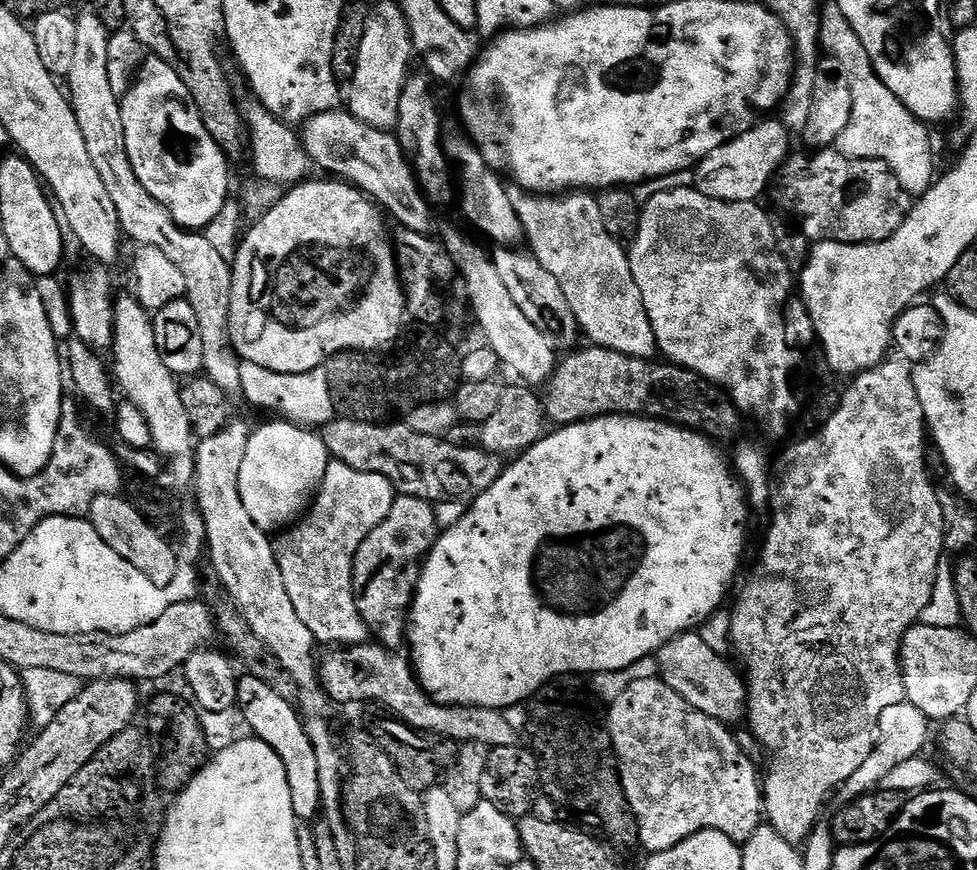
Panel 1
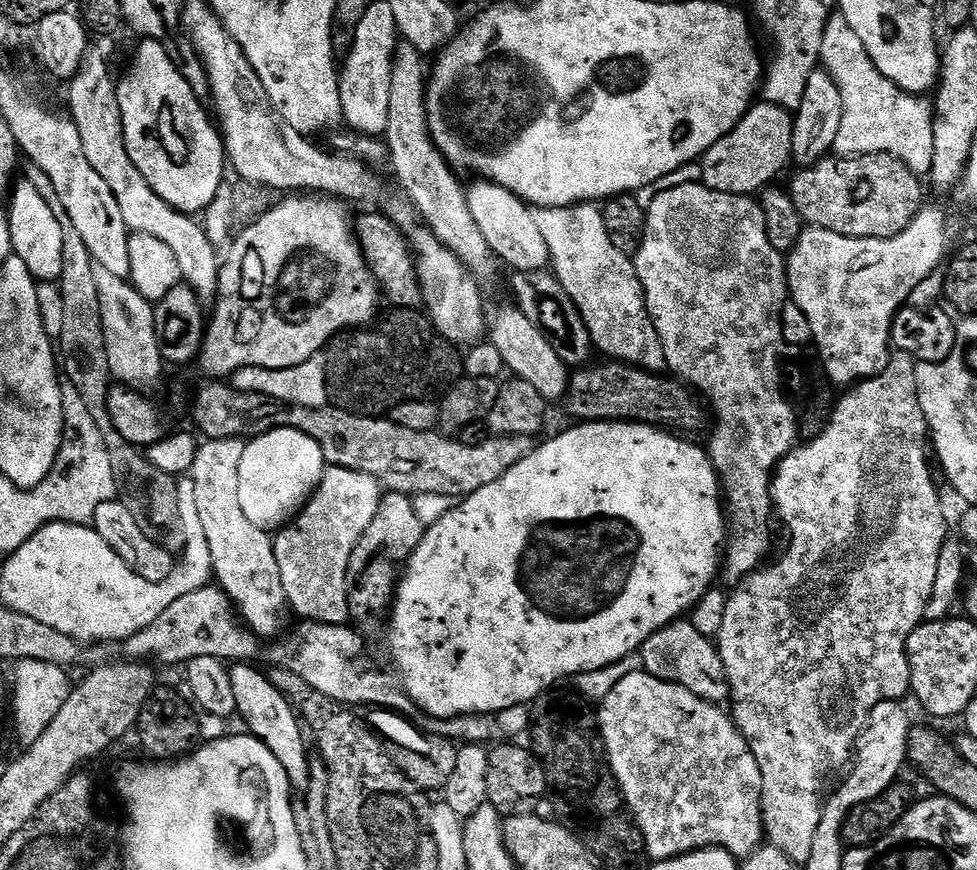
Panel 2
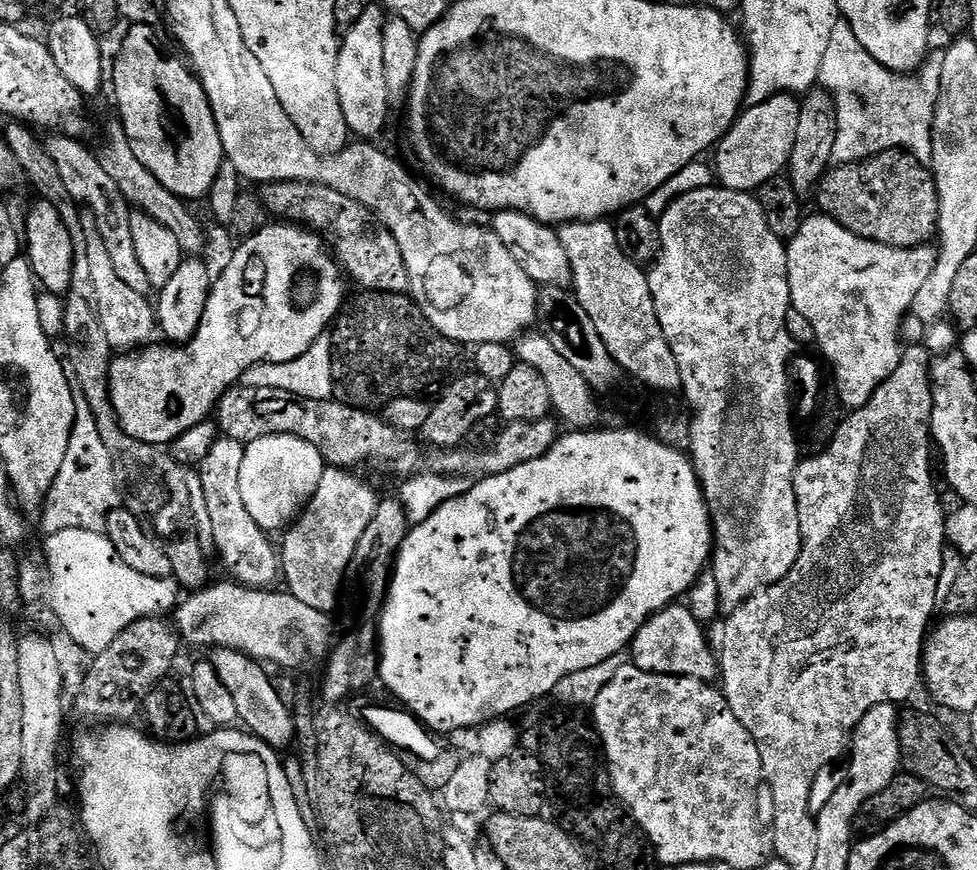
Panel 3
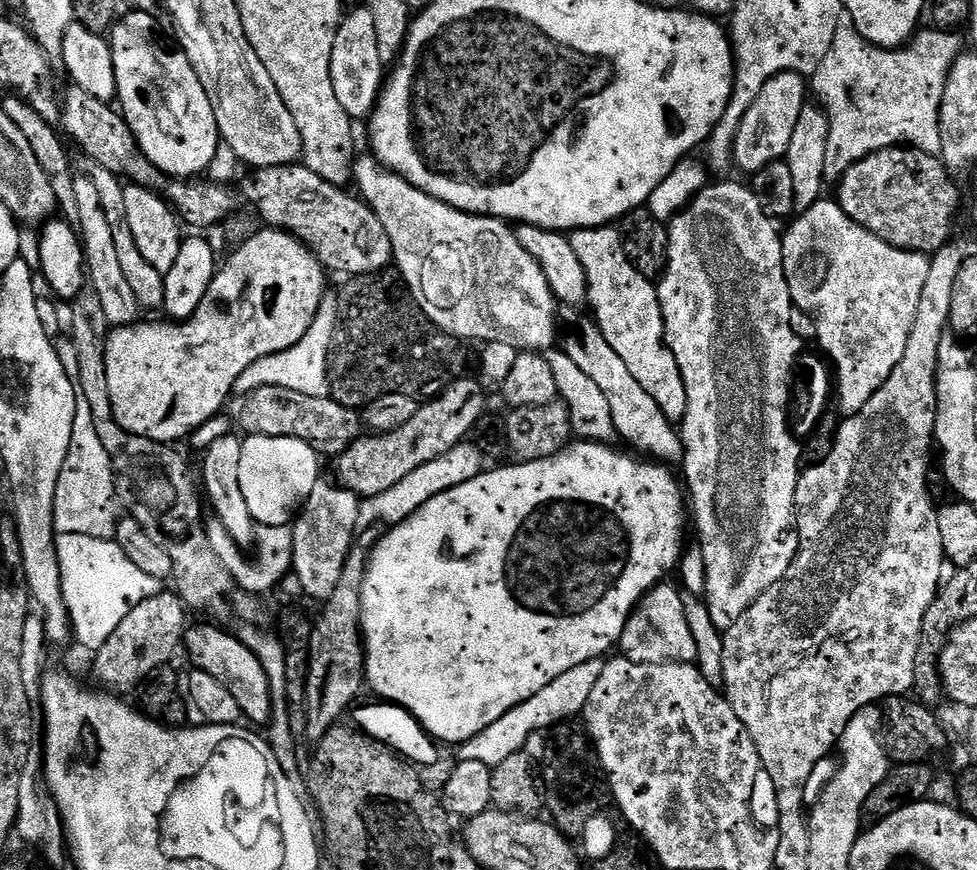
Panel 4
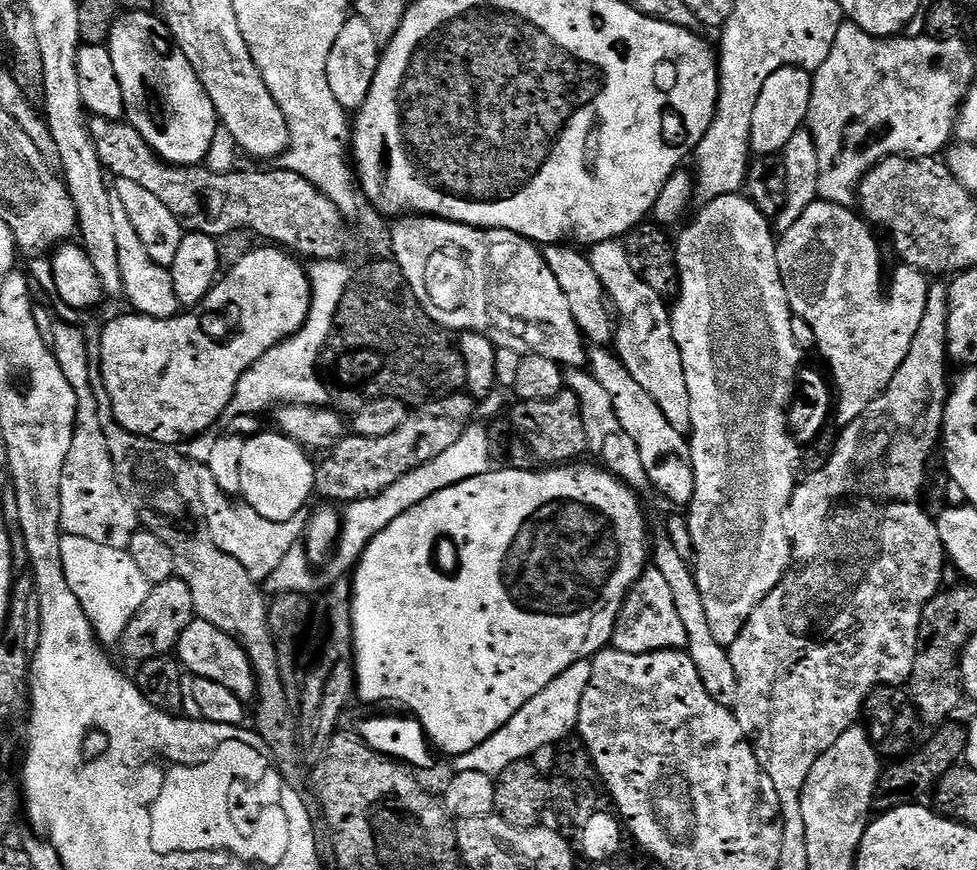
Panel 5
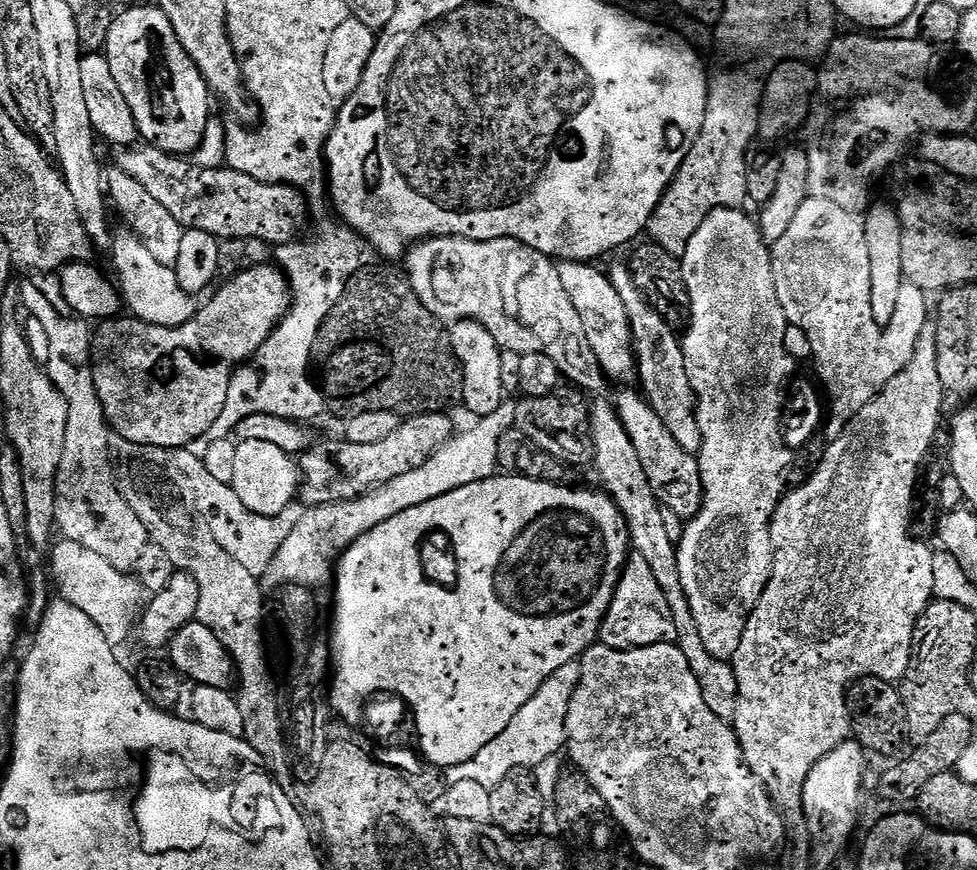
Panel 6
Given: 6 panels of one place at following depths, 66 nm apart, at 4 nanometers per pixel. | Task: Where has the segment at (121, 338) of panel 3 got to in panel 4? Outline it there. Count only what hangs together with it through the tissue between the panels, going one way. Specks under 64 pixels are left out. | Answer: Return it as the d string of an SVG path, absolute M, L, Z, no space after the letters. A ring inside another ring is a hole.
M77 183L76 194L79 211L78 235L84 249L86 276L90 281L91 291L98 294L104 319L113 329L129 327L141 319L142 309L138 298L134 298L134 290L130 290L130 282L126 282L126 274L123 273L118 259L118 248L114 246L112 227L92 183Z

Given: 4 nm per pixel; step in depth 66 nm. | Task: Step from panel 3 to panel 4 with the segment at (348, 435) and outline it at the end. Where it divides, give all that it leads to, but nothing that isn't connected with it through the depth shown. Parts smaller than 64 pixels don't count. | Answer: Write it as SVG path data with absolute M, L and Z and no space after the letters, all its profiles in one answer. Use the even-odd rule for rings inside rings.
M264 388L246 396L242 404L240 413L235 413L234 424L245 437L298 438L321 457L335 458L362 436L361 413L329 397L312 398L293 390Z

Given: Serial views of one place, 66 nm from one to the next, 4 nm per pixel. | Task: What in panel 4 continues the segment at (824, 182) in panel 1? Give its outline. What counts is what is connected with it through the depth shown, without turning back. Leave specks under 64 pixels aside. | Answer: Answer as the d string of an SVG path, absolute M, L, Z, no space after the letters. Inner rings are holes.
M907 146L887 148L860 160L838 182L840 196L838 203L848 217L862 222L868 231L882 238L890 246L902 248L905 252L923 252L935 254L953 239L952 219L960 208L956 198L956 188L952 185L950 173L935 155L917 152Z

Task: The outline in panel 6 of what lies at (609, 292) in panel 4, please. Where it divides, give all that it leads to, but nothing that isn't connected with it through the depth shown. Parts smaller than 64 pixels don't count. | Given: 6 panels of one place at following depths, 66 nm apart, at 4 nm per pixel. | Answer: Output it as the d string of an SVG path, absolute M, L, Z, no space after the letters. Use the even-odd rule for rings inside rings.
M627 263L614 265L610 268L610 275L614 290L618 290L632 323L638 378L640 382L644 382L643 395L658 414L658 418L666 422L666 430L670 430L670 434L678 438L678 446L682 446L690 453L699 453L704 439L699 419L696 416L696 392L692 389L692 379L684 361L684 346L681 337L678 332L676 336L675 330L672 329L675 327L666 317L657 308L652 307L649 297L633 278L631 267Z

